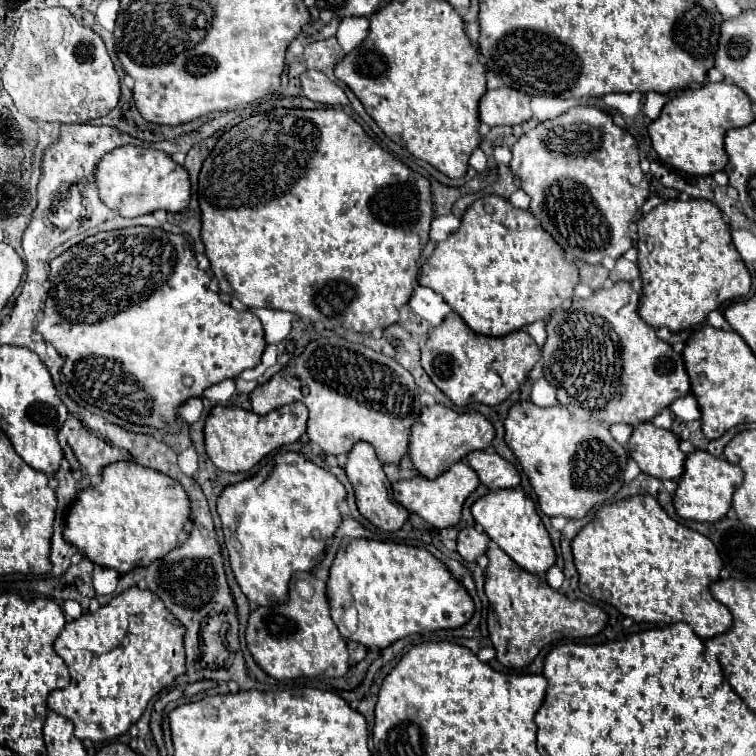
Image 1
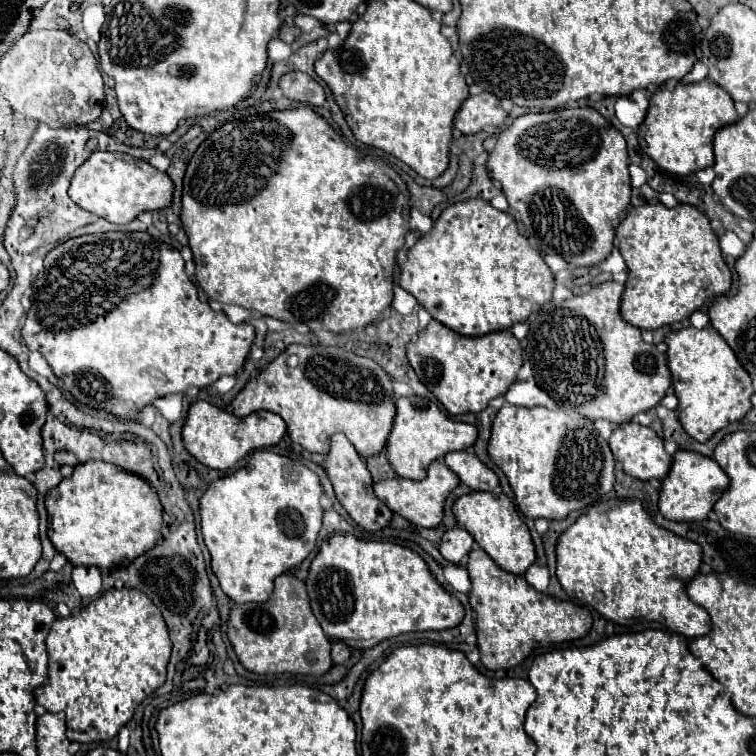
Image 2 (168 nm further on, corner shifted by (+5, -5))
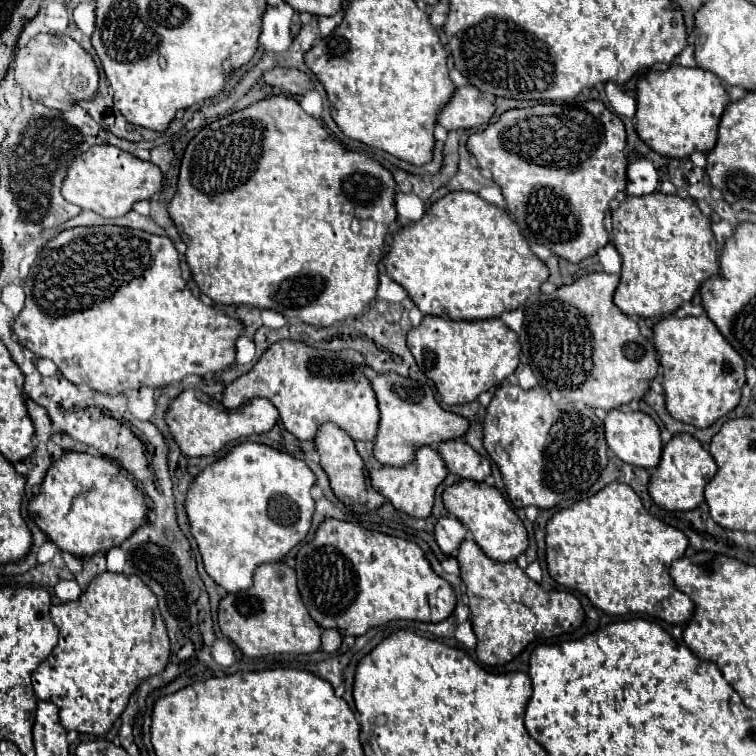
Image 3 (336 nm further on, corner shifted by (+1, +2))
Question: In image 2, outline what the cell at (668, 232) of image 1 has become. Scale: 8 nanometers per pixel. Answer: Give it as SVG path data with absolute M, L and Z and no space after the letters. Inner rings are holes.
M645 203L641 207L633 207L627 217L621 219L615 237L617 249L629 269L625 293L621 297L621 317L633 327L653 331L663 325L689 319L689 315L697 311L705 299L723 295L731 287L731 271L723 261L717 235L713 233L709 219L693 205L679 203L673 209L667 209L663 203Z

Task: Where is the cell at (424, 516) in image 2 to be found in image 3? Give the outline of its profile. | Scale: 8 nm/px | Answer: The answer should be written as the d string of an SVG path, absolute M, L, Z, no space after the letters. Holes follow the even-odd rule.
M423 446L417 450L413 464L403 466L403 468L383 466L379 470L371 470L369 474L371 474L371 486L377 492L381 492L397 510L407 512L415 518L429 518L433 504L435 504L435 490L445 480L447 472L449 470L445 468L441 454L437 450L433 450L431 446Z

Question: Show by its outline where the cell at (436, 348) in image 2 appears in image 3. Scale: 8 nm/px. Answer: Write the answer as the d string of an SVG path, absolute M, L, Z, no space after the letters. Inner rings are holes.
M425 316L423 322L407 334L407 346L413 352L421 372L433 380L441 400L449 406L477 400L485 390L497 388L519 364L517 334L501 318L453 322L439 316Z

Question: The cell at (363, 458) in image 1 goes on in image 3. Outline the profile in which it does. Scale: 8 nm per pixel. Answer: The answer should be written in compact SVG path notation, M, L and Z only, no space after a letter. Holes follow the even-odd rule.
M325 424L325 426L321 426L321 430L315 436L315 444L317 444L319 456L321 456L321 466L329 476L331 488L333 488L335 496L347 508L351 508L357 514L363 514L363 512L369 512L369 510L377 510L387 502L379 492L375 492L371 486L367 486L365 464L363 464L361 456L355 450L355 442L347 436L347 432L343 432L335 424Z

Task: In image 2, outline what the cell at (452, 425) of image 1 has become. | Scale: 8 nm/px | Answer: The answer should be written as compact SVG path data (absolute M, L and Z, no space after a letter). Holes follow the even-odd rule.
M397 397L395 399L395 419L393 431L385 443L385 455L389 465L399 477L421 481L431 461L445 457L449 451L461 451L475 443L477 429L469 423L451 421L437 403L421 397Z

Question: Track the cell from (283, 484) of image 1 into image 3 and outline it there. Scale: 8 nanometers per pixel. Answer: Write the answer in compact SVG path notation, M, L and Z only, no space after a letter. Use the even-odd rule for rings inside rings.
M257 442L237 444L225 458L207 466L189 486L185 500L191 534L199 544L207 574L227 592L239 592L253 584L253 572L257 566L283 560L311 528L315 514L311 488L315 486L315 480L315 474L303 460Z

